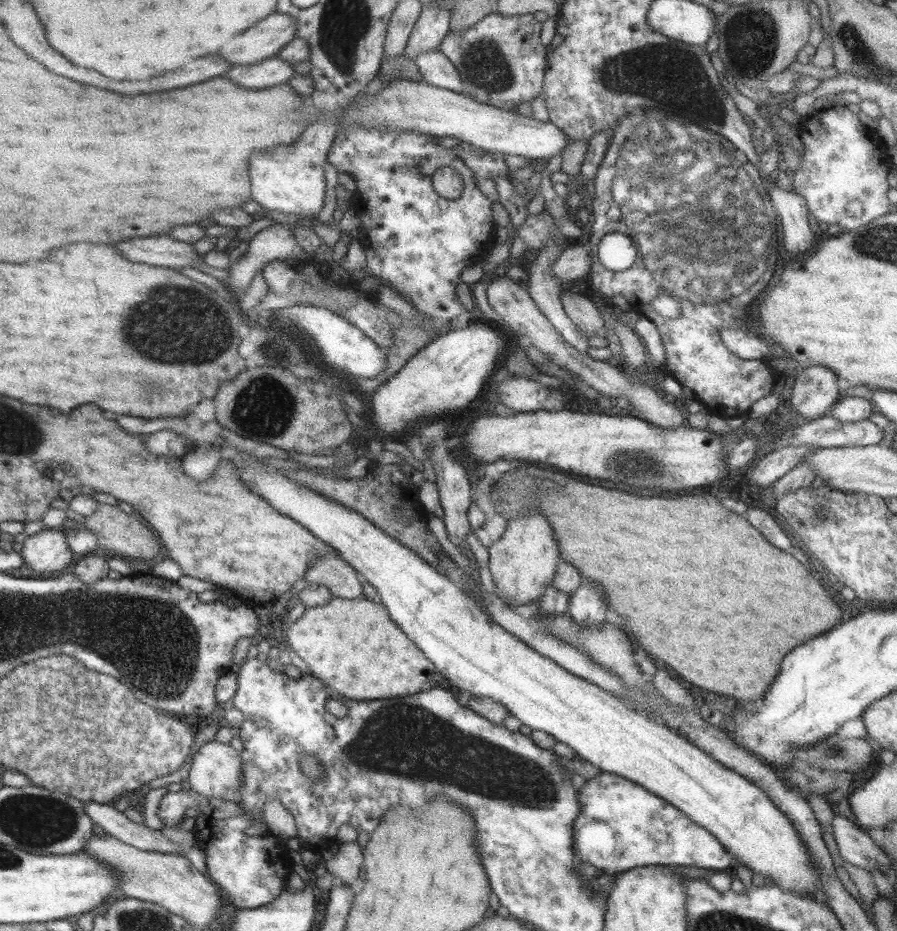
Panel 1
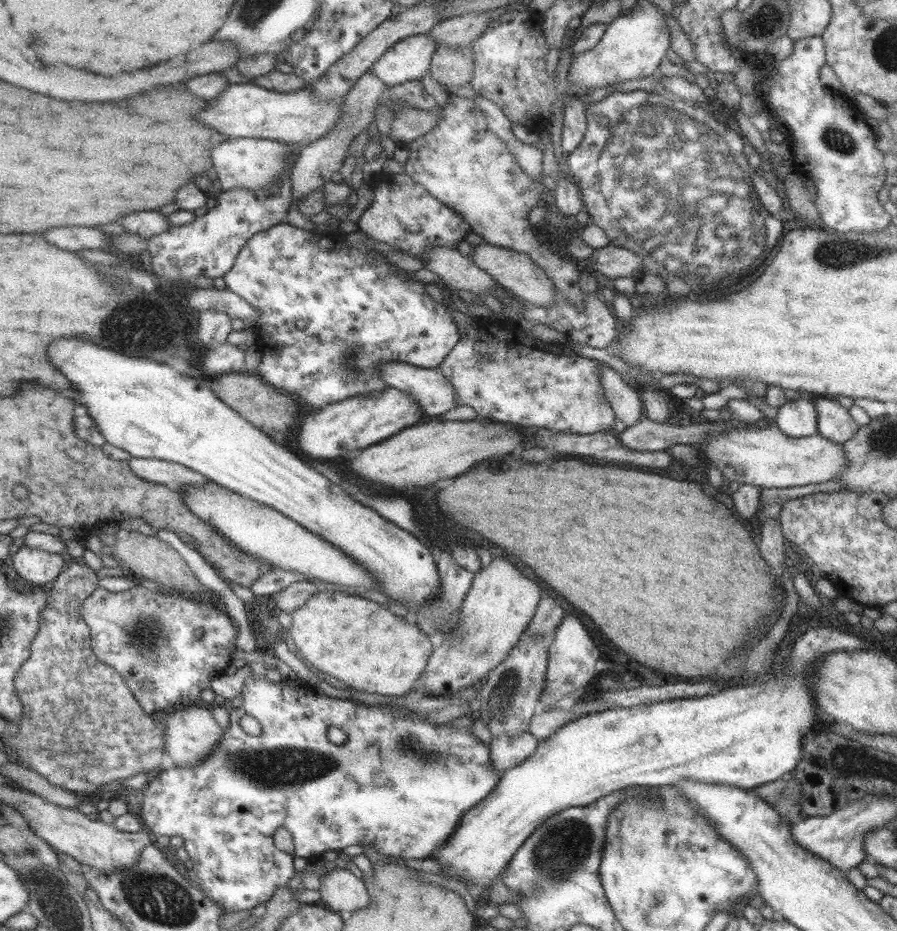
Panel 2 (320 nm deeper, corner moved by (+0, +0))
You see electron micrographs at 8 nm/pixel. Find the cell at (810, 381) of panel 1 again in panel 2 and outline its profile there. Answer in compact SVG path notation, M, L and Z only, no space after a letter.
M811 399L786 400L774 418L777 429L790 438L809 437L817 433L817 415Z

